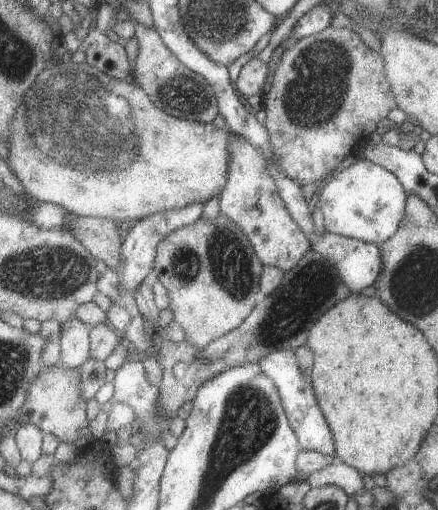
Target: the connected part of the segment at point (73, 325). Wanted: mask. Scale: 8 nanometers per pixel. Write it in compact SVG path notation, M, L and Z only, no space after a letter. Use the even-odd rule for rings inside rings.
M68 319L62 327L60 337L60 358L57 362L62 369L79 369L89 358L89 329L84 323L74 319Z

